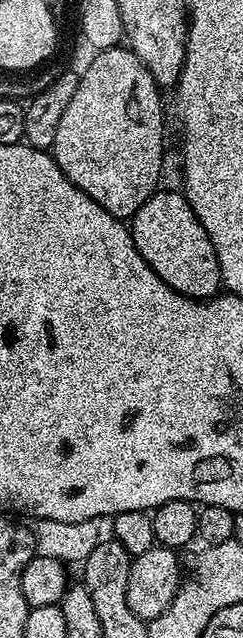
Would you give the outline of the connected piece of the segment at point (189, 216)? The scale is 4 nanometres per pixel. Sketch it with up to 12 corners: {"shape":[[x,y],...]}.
{"shape":[[184,192],[131,218],[139,255],[167,287],[218,296],[219,259]]}

